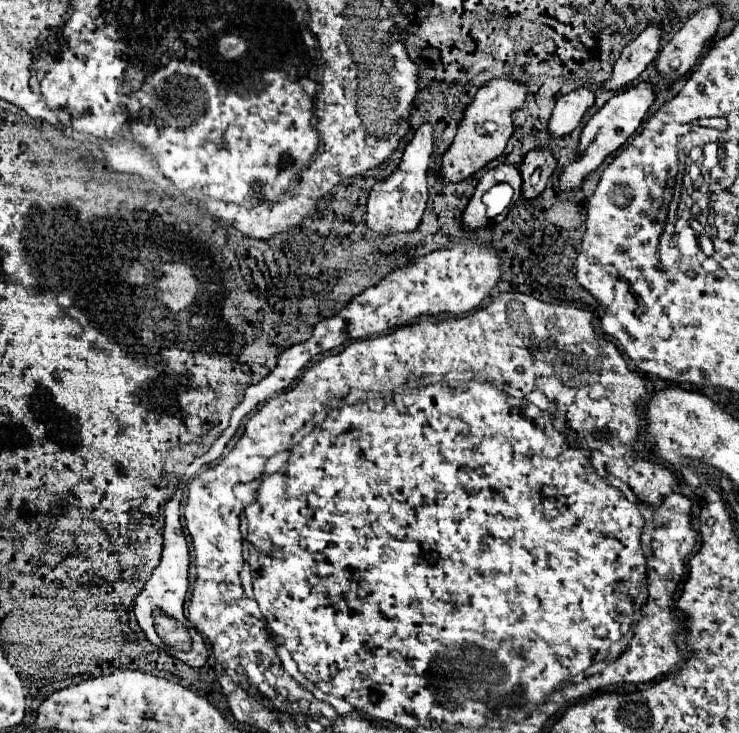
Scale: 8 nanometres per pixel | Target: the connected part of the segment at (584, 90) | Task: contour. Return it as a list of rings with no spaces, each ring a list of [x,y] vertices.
[[[579,87],[567,95],[561,95],[549,121],[549,131],[555,137],[569,135],[583,119],[585,111],[595,103],[591,87]]]

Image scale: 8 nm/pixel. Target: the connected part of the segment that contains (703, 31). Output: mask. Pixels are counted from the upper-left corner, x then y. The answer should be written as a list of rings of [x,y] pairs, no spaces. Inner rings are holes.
[[[715,5],[695,11],[689,17],[689,21],[679,29],[679,33],[675,33],[675,37],[659,53],[655,61],[657,71],[671,79],[685,75],[701,57],[705,43],[715,35],[719,23],[721,23],[721,13]],[[673,59],[681,61],[677,69],[671,67]]]

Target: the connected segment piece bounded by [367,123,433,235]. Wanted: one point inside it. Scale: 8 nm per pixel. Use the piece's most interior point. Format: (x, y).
(396, 204)

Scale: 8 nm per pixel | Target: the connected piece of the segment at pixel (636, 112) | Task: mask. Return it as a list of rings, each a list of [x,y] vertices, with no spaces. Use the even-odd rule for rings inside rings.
[[[645,81],[631,87],[631,89],[623,89],[613,99],[609,99],[583,127],[583,133],[581,133],[581,139],[579,139],[579,155],[571,165],[567,165],[563,169],[559,189],[561,191],[575,191],[577,187],[581,187],[583,179],[591,171],[595,171],[607,155],[617,151],[637,131],[637,127],[641,125],[645,113],[653,105],[653,101],[655,101],[655,89],[653,89],[651,83],[645,83]]]

